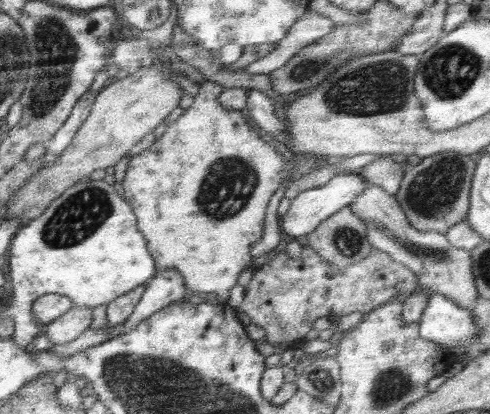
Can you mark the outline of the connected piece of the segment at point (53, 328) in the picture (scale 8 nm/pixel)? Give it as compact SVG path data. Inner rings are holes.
M74 306L63 317L56 318L45 328L45 336L52 344L67 344L83 334L93 318L93 308L88 306Z

